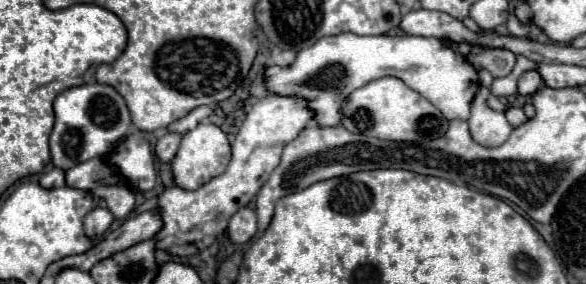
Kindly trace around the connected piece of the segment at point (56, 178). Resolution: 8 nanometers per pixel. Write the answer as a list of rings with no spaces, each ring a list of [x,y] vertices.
[[[52,168],[50,172],[46,172],[46,174],[40,176],[40,184],[44,188],[60,188],[60,186],[64,186],[66,184],[64,170],[62,168]]]

